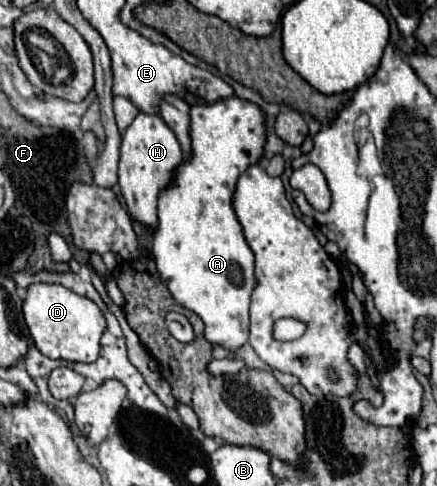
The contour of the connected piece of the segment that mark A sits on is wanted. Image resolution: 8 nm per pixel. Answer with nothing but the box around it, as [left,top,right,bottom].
[153,98,265,350]

